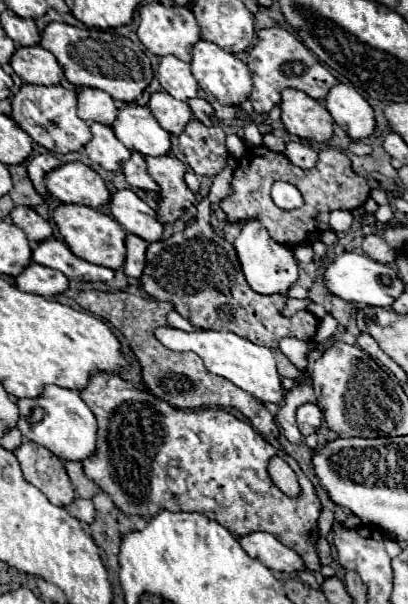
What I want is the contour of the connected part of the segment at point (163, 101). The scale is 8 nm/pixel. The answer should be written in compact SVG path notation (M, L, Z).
M165 90L151 94L149 98L149 110L153 112L153 116L157 118L157 122L171 134L181 134L185 124L191 120L193 112L187 106L187 102L175 100L171 94L167 94Z

